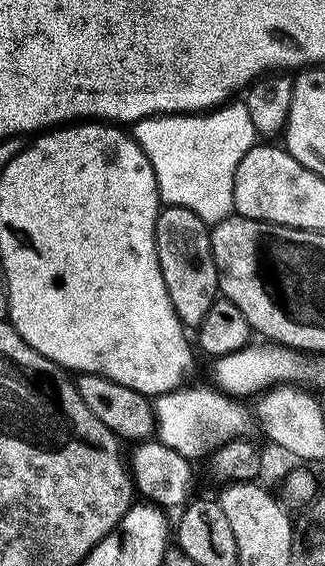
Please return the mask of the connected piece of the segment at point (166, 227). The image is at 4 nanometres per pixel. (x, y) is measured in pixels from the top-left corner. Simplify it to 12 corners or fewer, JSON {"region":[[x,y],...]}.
{"region":[[164,206],[155,240],[169,301],[198,329],[221,298],[212,228]]}

